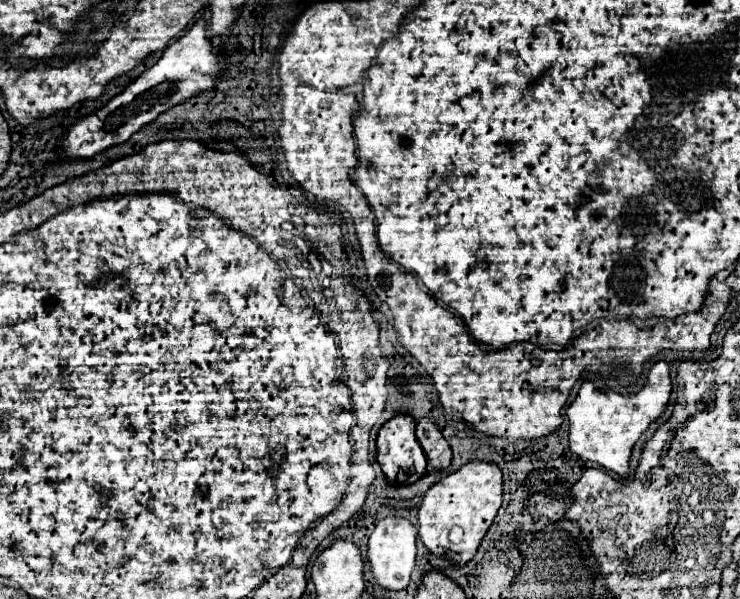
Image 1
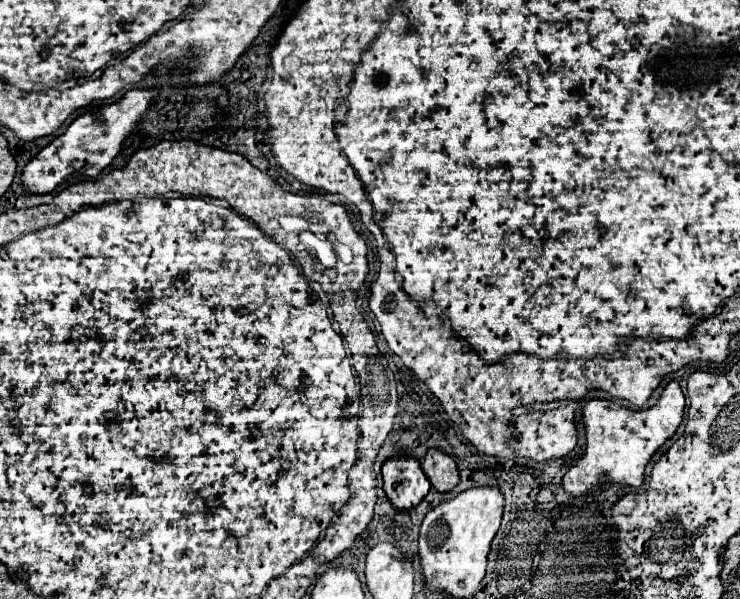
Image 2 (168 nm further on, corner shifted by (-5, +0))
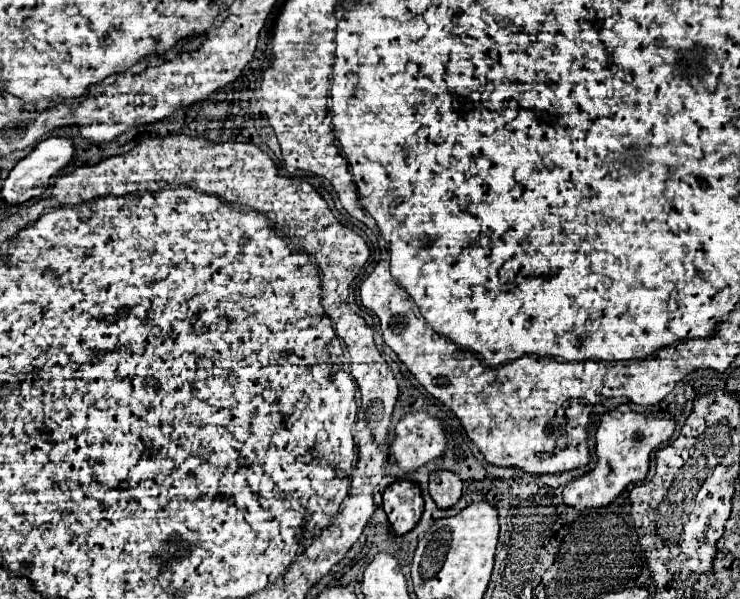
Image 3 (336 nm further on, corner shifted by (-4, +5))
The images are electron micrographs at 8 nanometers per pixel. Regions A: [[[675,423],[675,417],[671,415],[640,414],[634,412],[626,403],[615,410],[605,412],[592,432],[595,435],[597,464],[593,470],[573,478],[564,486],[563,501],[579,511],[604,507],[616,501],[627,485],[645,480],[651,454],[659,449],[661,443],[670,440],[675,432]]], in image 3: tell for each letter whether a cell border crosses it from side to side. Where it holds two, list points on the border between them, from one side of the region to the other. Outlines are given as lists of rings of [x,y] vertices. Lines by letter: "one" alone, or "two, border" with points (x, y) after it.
A: one

